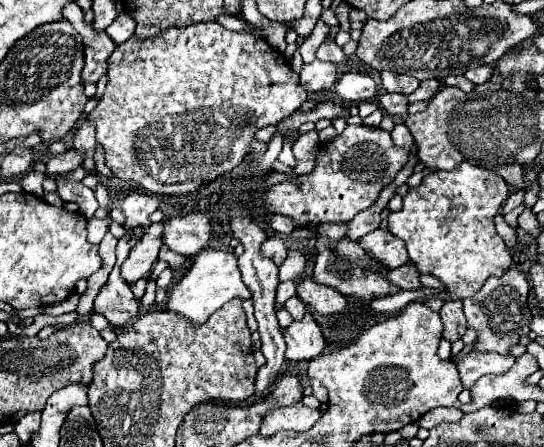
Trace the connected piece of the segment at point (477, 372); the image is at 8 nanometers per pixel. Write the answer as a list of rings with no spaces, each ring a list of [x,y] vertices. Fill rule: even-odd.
[[[468,352],[464,358],[454,358],[454,364],[458,366],[460,378],[470,390],[470,386],[484,374],[504,374],[514,364],[514,356],[502,356],[494,352]]]

